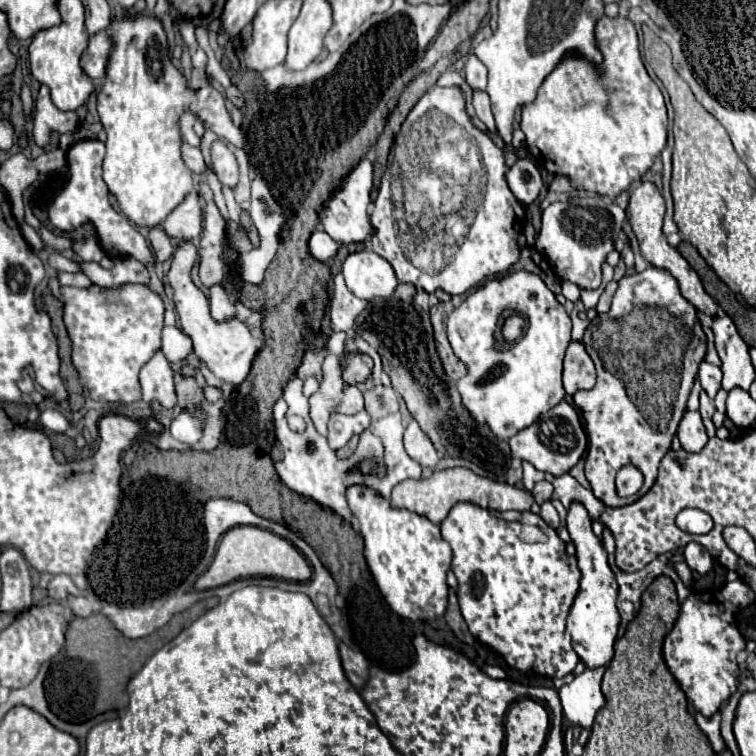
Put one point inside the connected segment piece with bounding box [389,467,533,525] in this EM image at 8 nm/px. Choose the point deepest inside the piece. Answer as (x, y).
(433, 498)

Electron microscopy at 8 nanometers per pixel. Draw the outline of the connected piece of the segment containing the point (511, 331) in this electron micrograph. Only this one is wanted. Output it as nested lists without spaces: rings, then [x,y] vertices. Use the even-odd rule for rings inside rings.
[[[513,315],[505,321],[505,327],[503,327],[503,339],[505,341],[513,341],[515,337],[519,337],[519,333],[523,331],[525,327],[525,321],[519,317],[519,315]]]

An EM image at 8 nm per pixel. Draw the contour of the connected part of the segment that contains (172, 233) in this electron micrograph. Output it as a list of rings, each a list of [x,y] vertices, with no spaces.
[[[189,193],[183,203],[167,215],[167,219],[163,221],[163,229],[171,239],[181,243],[197,239],[201,235],[201,223],[201,201],[197,193]]]

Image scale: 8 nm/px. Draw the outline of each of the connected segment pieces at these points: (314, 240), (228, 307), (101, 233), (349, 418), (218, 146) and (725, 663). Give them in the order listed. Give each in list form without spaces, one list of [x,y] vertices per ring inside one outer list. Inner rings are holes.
[[[317,229],[309,239],[309,251],[317,261],[327,263],[331,257],[335,257],[337,249],[339,249],[339,245],[329,235],[325,235],[325,231],[321,231],[321,229]]]
[[[215,285],[209,289],[209,303],[211,303],[211,315],[217,323],[223,323],[223,321],[229,321],[233,317],[237,317],[237,311],[235,311],[235,305],[229,301],[225,289],[221,285]]]
[[[97,139],[79,141],[67,151],[67,163],[69,163],[71,179],[69,179],[67,187],[51,203],[49,221],[51,221],[53,227],[57,227],[61,231],[73,231],[79,225],[91,221],[95,225],[95,229],[97,229],[97,237],[101,241],[101,247],[105,249],[107,255],[111,255],[111,257],[131,255],[131,257],[139,259],[141,263],[151,263],[153,253],[149,249],[149,243],[129,223],[129,219],[125,215],[117,213],[113,209],[113,205],[109,203],[109,189],[107,189],[107,185],[105,185],[105,181],[101,177],[103,157],[105,157],[105,145]]]
[[[335,413],[329,419],[329,445],[333,449],[341,449],[351,437],[363,433],[369,427],[369,415],[367,413],[357,413],[357,415],[341,415]]]
[[[215,141],[211,147],[211,165],[215,175],[219,177],[223,187],[235,189],[237,179],[239,179],[239,171],[237,171],[237,161],[235,155],[229,151],[229,147],[221,141]]]
[[[741,578],[725,584],[716,593],[689,595],[681,605],[679,619],[663,645],[667,667],[689,699],[689,711],[699,711],[705,717],[717,713],[737,691],[737,655],[745,649],[745,639],[735,625],[735,613],[753,603],[755,598],[752,589]]]

